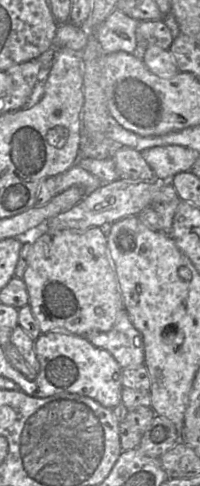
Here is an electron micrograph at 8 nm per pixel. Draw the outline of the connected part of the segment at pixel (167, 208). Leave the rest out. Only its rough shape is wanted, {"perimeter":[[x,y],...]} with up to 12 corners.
{"perimeter":[[117,179],[16,239],[106,227],[146,207],[169,235],[182,200],[169,180]]}

